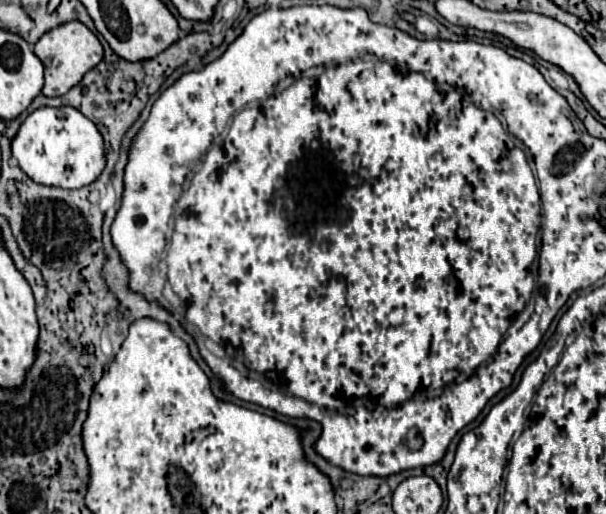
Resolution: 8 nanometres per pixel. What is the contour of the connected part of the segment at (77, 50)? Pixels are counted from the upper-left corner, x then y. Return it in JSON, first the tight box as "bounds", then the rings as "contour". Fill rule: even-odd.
{"bounds":[34,21,102,97],"contour":[[[68,21],[62,23],[48,33],[40,37],[40,41],[34,47],[34,53],[40,57],[44,69],[46,69],[46,81],[44,81],[44,95],[48,97],[58,97],[64,95],[68,89],[78,85],[84,77],[86,71],[96,67],[102,61],[102,43],[98,37],[80,21]]]}

